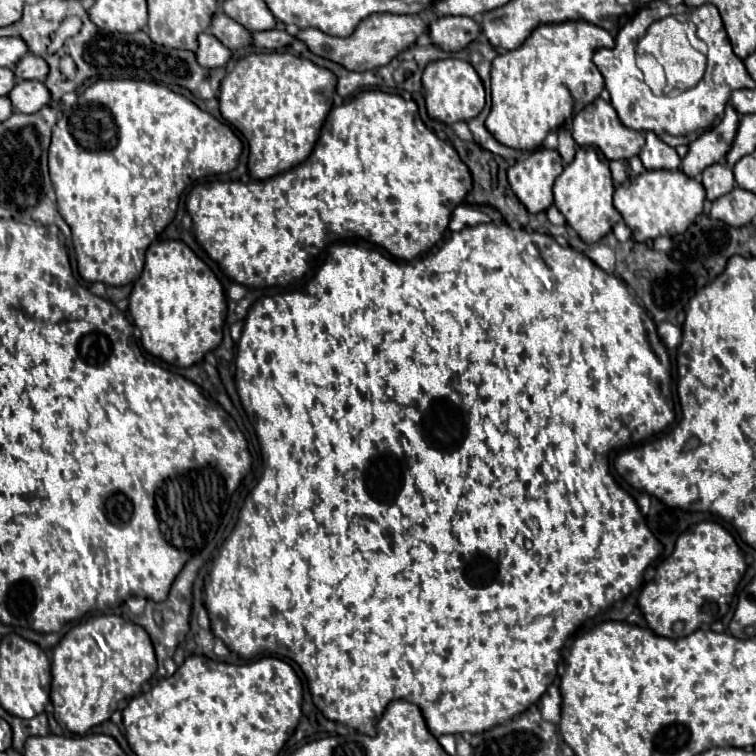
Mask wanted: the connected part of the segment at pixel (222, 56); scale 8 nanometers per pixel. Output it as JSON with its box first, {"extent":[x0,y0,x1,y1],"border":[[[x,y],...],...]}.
{"extent":[196,32,232,68],"border":[[[204,32],[198,38],[198,42],[200,42],[200,48],[196,50],[196,56],[204,68],[222,68],[230,62],[232,50],[226,48],[214,34]]]}

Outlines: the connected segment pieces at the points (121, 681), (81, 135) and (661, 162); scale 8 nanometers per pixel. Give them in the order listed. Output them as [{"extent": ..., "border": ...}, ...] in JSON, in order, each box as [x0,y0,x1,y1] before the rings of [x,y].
[{"extent":[50,616,156,734],"border":[[[96,616],[96,618],[90,618],[88,622],[82,622],[74,628],[70,628],[66,632],[66,636],[58,642],[58,646],[54,648],[52,652],[52,692],[50,692],[50,700],[52,700],[52,706],[54,706],[54,718],[58,720],[58,724],[64,722],[64,726],[72,732],[72,734],[86,734],[92,726],[98,726],[102,722],[106,722],[110,718],[110,714],[118,708],[118,702],[122,702],[124,698],[128,696],[136,696],[140,694],[142,690],[142,684],[156,672],[156,656],[154,656],[154,648],[152,648],[152,642],[150,642],[150,636],[146,634],[146,630],[138,624],[132,624],[128,620],[124,620],[122,616]]]},{"extent":[48,80,242,286],"border":[[[98,80],[92,86],[88,86],[78,96],[78,100],[70,108],[70,112],[60,114],[56,126],[52,128],[52,144],[50,144],[50,156],[48,156],[48,170],[50,170],[50,180],[52,180],[52,186],[54,186],[56,198],[58,198],[58,212],[72,230],[72,244],[74,244],[74,250],[76,250],[78,274],[86,282],[104,282],[108,286],[124,286],[124,284],[134,282],[142,274],[142,268],[144,268],[144,250],[172,222],[172,218],[176,214],[176,208],[178,208],[178,198],[184,192],[184,188],[190,186],[198,178],[224,174],[224,172],[234,170],[236,164],[238,164],[240,152],[242,152],[242,142],[230,130],[230,126],[216,120],[212,114],[202,112],[194,102],[190,102],[182,94],[172,92],[166,86],[152,84],[152,82],[142,82],[142,80]]]},{"extent":[640,132,680,170],"border":[[[654,132],[646,134],[646,144],[640,152],[640,160],[646,170],[678,170],[680,168],[680,156],[676,154],[676,150],[664,144],[662,140],[658,140]]]}]

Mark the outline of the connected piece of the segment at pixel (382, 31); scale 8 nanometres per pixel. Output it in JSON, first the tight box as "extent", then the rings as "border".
{"extent":[296,14,428,72],"border":[[[372,14],[372,16],[368,16],[366,20],[362,20],[358,24],[358,28],[354,30],[354,34],[350,34],[346,38],[336,38],[336,36],[324,34],[322,30],[316,30],[316,28],[300,30],[296,38],[300,38],[304,44],[308,44],[308,48],[314,54],[322,56],[322,58],[328,58],[328,60],[332,60],[336,64],[342,64],[348,70],[366,72],[366,70],[374,70],[374,68],[386,66],[402,50],[414,46],[416,40],[422,34],[428,34],[428,22],[424,22],[418,14],[414,14],[414,16]]]}

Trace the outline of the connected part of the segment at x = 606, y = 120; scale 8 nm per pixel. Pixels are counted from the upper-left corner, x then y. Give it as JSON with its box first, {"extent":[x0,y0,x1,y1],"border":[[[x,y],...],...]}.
{"extent":[572,98,644,160],"border":[[[596,98],[594,102],[590,102],[586,108],[582,108],[572,122],[572,138],[576,140],[578,146],[596,146],[602,150],[602,154],[608,160],[628,160],[632,156],[636,156],[644,144],[644,136],[636,130],[626,128],[620,120],[616,110],[612,108],[610,102]]]}

